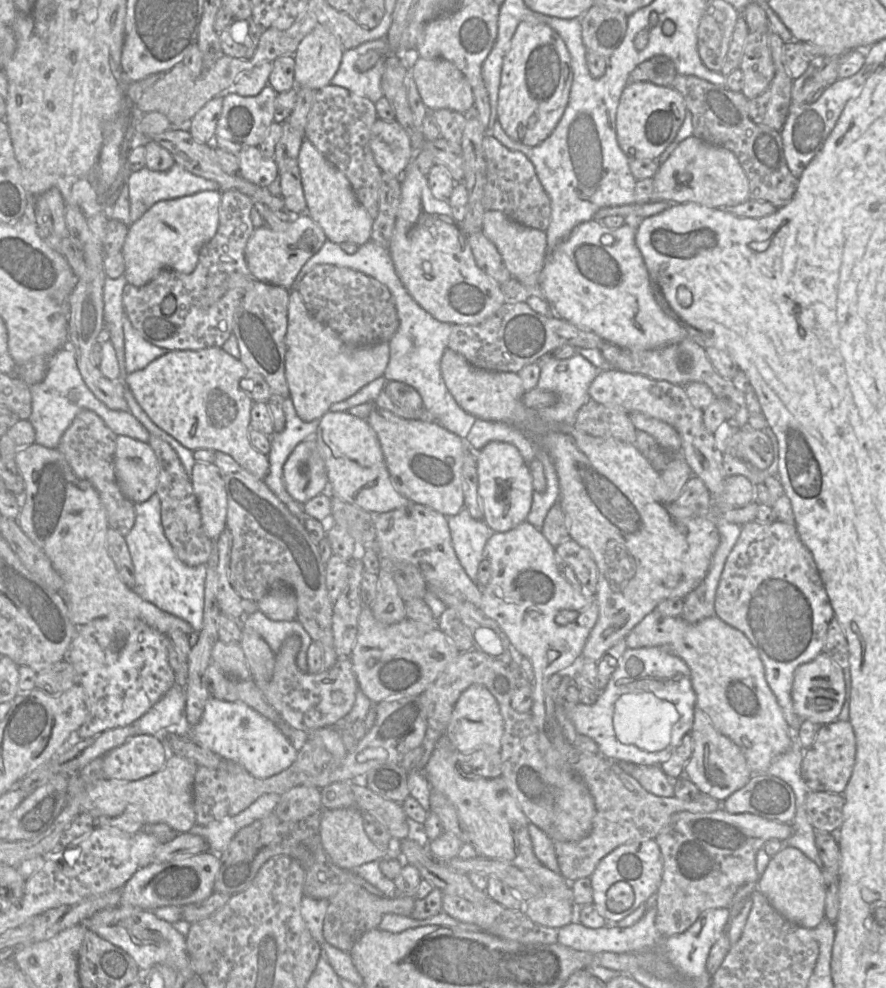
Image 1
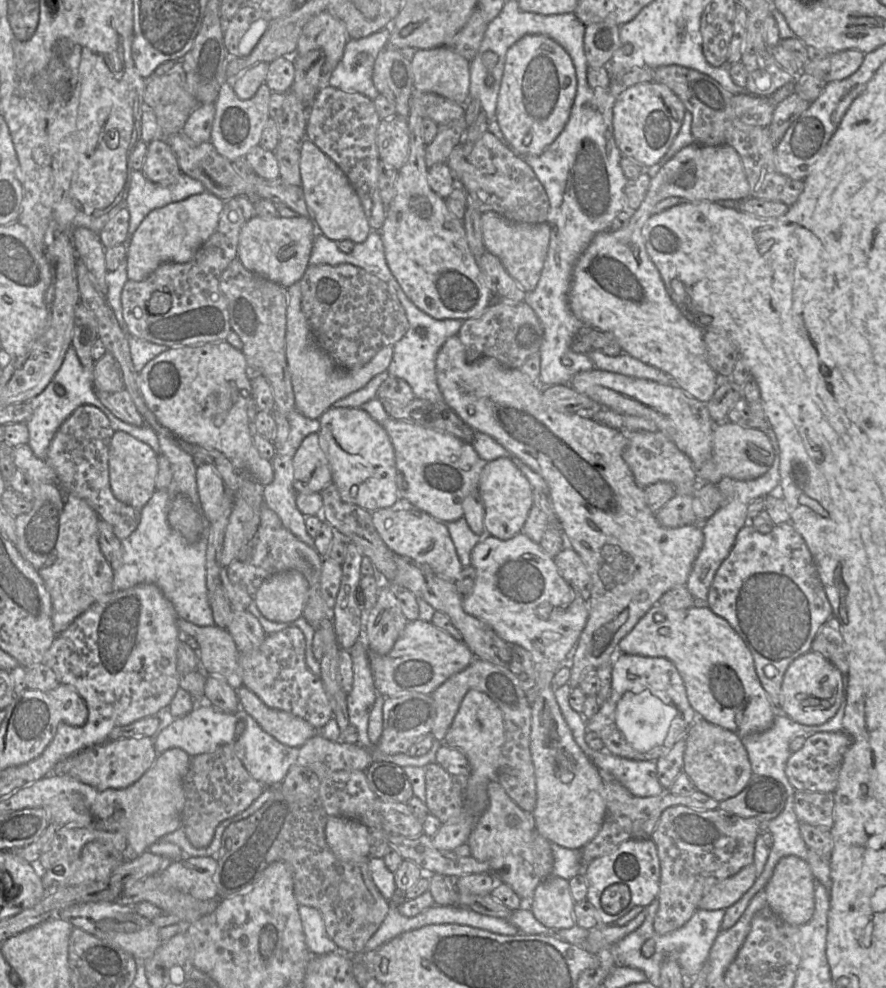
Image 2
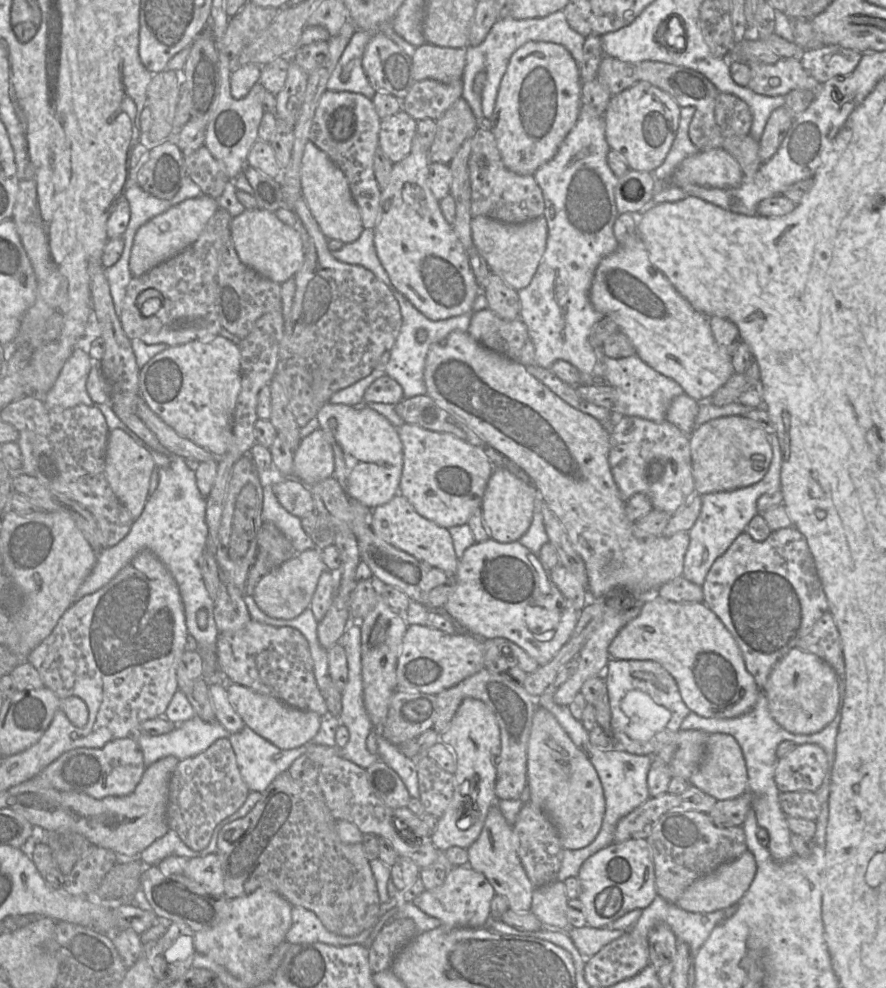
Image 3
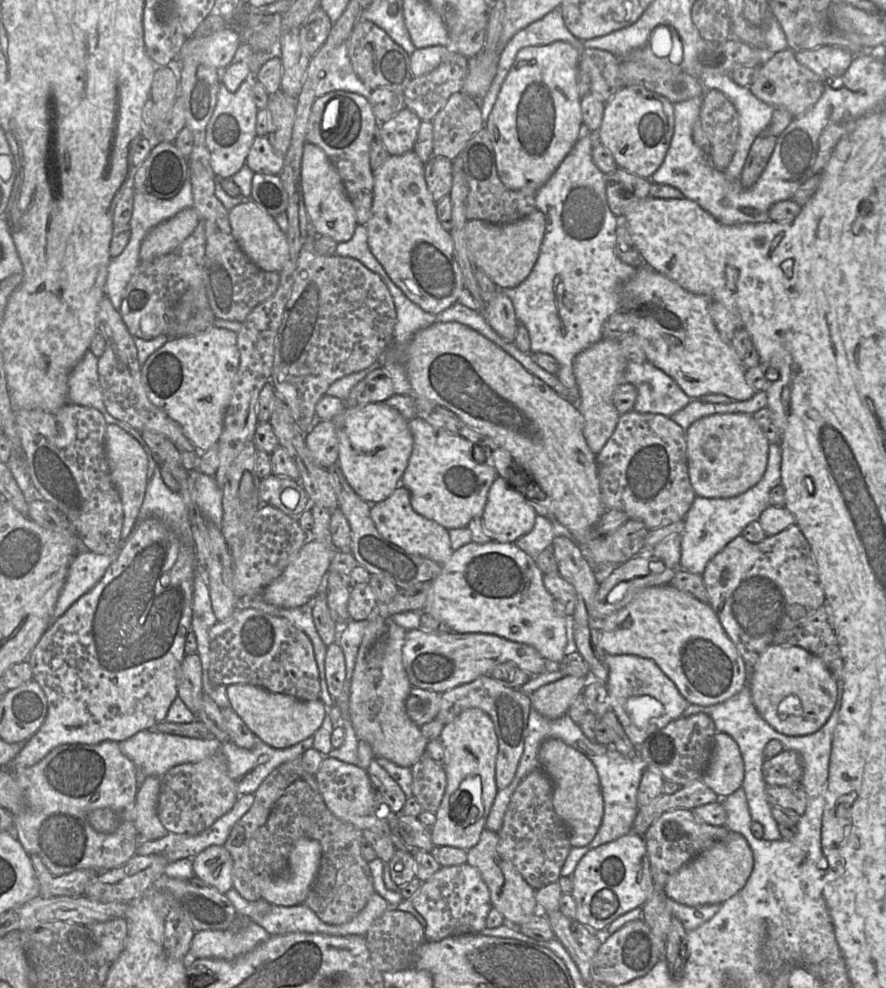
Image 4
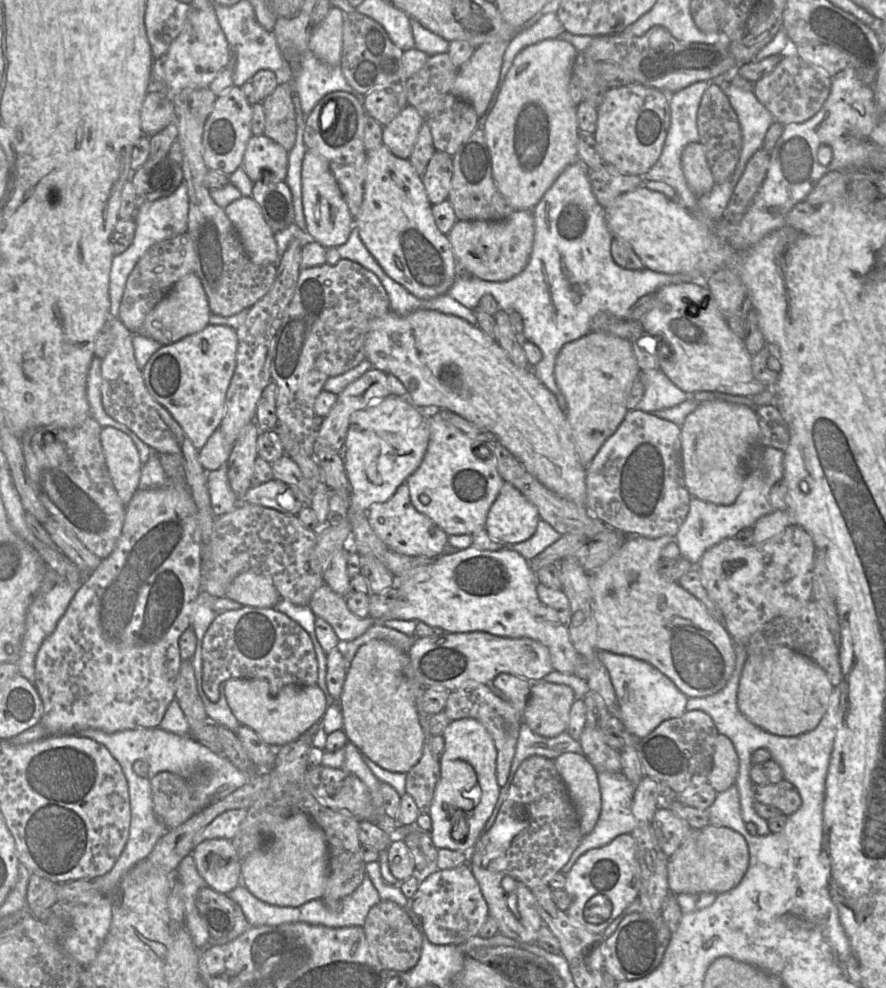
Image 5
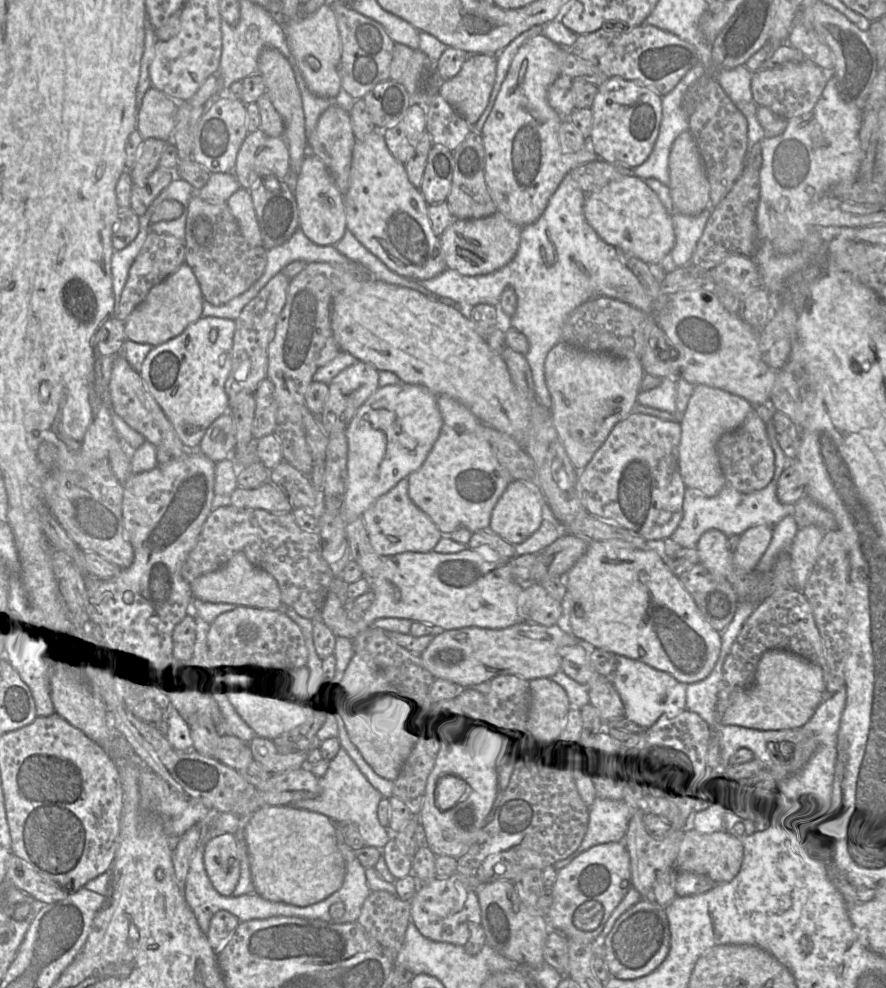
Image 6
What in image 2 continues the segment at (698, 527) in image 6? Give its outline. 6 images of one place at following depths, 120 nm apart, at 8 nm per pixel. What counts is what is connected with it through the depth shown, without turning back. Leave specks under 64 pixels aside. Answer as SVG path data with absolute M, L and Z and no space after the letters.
M766 433L774 450L774 460L771 468L762 476L753 480L735 480L722 478L716 485L724 497L723 505L708 519L702 522L702 547L692 565L686 587L695 600L695 604L706 604L709 588L713 578L724 559L728 556L739 530L749 523L748 505L758 497L766 497L780 489L780 450L775 433Z

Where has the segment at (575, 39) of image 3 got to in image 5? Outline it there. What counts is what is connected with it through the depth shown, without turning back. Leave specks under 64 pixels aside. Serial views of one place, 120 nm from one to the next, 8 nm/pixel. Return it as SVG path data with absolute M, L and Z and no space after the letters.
M549 11L545 14L540 14L541 17L531 26L521 28L519 32L509 41L508 47L504 53L499 81L497 87L491 97L491 100L485 112L478 117L478 127L481 128L488 114L493 108L498 94L501 90L504 79L510 69L515 56L524 48L541 42L546 39L554 39L560 37L564 29L558 15L554 11Z

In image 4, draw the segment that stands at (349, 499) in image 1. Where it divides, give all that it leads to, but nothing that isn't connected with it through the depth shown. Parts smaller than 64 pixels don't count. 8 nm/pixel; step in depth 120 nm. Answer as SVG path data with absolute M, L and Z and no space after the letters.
M327 394L317 403L315 413L335 423L338 464L355 493L371 505L386 500L401 484L411 456L413 436L408 421L385 403L346 408L344 401Z

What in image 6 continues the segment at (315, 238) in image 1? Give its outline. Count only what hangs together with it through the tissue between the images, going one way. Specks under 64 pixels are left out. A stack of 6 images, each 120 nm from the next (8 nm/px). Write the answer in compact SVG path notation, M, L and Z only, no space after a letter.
M240 187L228 198L226 203L247 242L252 246L263 246L250 192Z

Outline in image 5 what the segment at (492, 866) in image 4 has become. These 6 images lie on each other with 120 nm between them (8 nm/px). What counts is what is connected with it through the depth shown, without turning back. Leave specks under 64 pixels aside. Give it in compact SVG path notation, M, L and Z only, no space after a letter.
M472 863L468 865L488 905L489 916L498 924L498 934L521 944L535 944L543 921L539 916L537 901L531 890L507 874L492 872Z

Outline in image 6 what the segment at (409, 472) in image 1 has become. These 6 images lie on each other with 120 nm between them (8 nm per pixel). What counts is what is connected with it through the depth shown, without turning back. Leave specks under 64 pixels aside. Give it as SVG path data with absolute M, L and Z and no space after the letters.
M438 395L437 405L443 420L442 428L424 463L407 477L409 497L433 521L441 534L452 533L459 528L465 528L471 533L489 530L492 511L513 479L499 464L491 445L485 439L485 424L465 405L447 395Z

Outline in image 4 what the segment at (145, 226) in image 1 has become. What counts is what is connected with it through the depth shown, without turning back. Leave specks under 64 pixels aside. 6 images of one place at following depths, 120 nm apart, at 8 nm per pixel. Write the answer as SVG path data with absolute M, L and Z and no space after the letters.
M190 207L158 224L141 243L140 261L148 261L173 251L194 231L199 221L196 210Z

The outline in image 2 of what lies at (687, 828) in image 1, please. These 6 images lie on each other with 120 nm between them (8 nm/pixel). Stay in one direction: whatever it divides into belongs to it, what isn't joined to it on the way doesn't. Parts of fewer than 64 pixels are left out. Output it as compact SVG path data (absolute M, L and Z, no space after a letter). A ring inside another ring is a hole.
M683 805L665 809L651 839L660 860L659 908L654 930L659 935L683 927L699 909L703 896L719 882L753 864L757 837L763 825L718 810L695 810ZM730 815L730 819L725 819Z

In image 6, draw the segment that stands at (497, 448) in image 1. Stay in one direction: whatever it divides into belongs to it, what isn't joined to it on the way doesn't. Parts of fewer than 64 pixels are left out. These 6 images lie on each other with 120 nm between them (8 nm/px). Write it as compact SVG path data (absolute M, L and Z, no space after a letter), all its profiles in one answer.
M513 480L497 501L490 519L489 531L500 536L512 545L528 539L540 527L550 510L537 484Z

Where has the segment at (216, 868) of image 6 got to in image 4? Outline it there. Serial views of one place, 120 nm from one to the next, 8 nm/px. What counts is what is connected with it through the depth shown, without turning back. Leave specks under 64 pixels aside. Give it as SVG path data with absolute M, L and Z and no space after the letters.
M211 845L192 858L193 873L198 879L225 894L233 886L233 860L224 845Z

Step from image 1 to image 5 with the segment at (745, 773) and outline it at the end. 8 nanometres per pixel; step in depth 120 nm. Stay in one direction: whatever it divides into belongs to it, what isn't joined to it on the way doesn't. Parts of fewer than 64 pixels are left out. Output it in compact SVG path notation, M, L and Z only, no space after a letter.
M718 733L707 783L717 793L723 792L735 785L738 769L739 759L732 741L727 736Z

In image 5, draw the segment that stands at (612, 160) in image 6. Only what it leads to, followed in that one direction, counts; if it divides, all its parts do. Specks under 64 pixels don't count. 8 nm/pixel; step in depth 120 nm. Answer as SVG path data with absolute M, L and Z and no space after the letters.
M634 82L608 89L597 106L594 138L604 163L643 176L659 158L669 125L669 94Z

